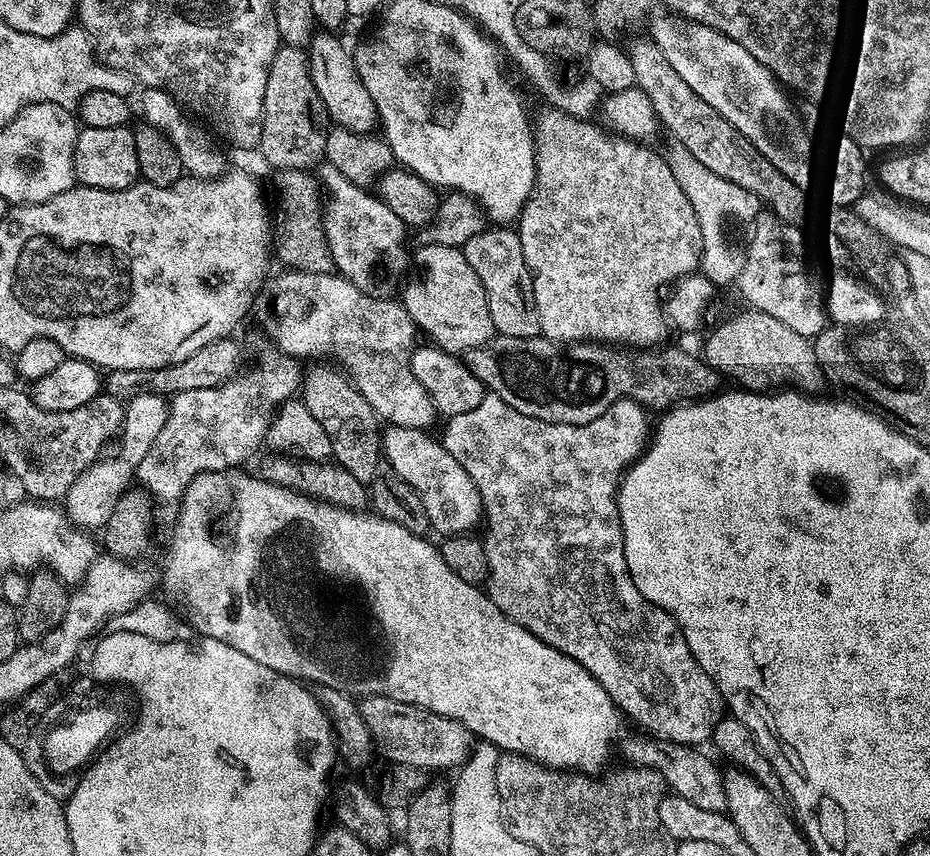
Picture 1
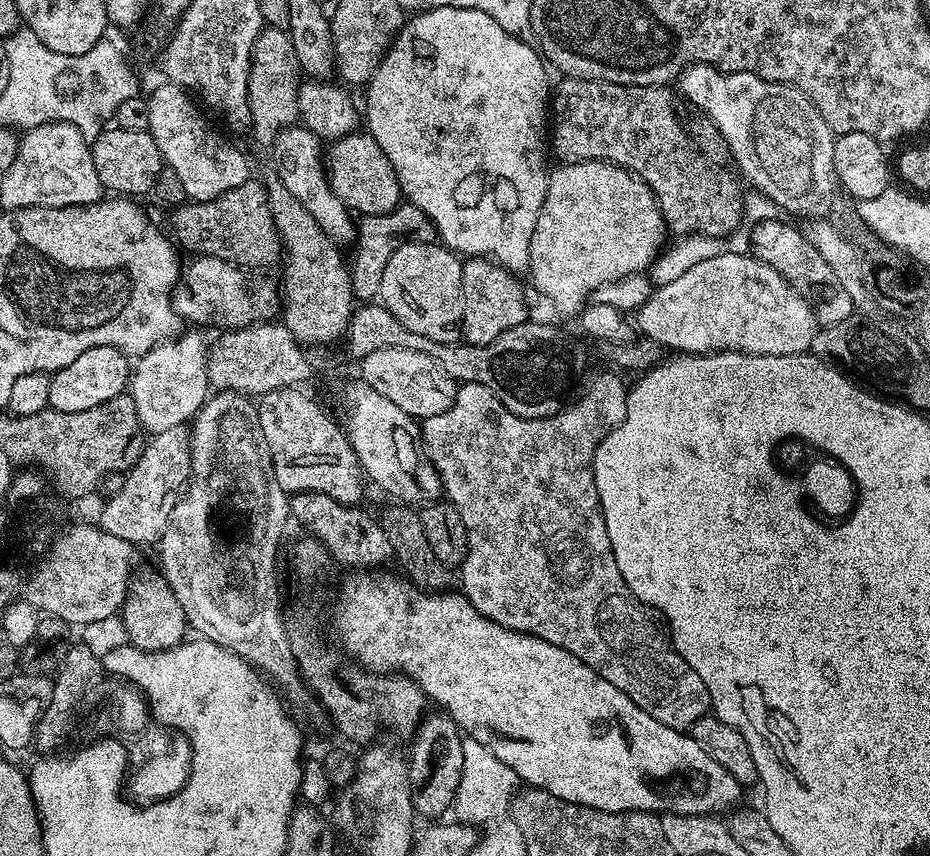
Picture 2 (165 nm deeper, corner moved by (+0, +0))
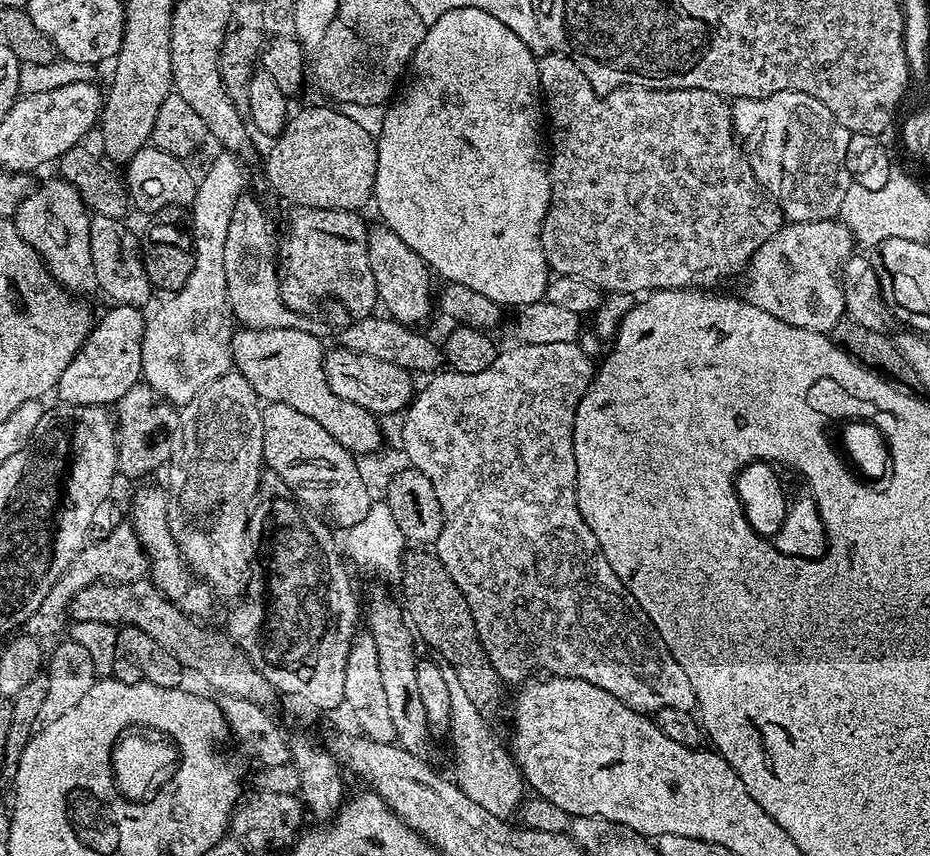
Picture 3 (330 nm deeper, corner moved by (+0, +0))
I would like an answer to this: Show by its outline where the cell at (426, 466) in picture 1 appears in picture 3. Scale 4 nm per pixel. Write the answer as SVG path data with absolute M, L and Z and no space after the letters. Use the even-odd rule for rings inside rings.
M241 327L233 334L232 363L235 371L250 382L250 386L260 397L261 401L270 404L285 404L294 406L294 410L302 410L306 418L314 418L330 438L334 438L348 452L363 454L381 451L380 424L375 415L367 412L362 406L350 402L346 398L338 398L334 390L330 390L328 379L324 373L324 357L326 348L322 340L312 334L303 333L294 329L256 329Z

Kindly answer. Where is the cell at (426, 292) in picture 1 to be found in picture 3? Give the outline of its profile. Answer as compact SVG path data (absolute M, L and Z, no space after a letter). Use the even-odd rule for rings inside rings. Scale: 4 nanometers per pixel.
M383 226L373 227L368 234L368 261L372 271L372 280L376 283L375 293L383 311L399 324L420 326L420 323L434 312L434 288L432 292L433 273L428 263L398 234ZM385 308L385 309L384 309Z

